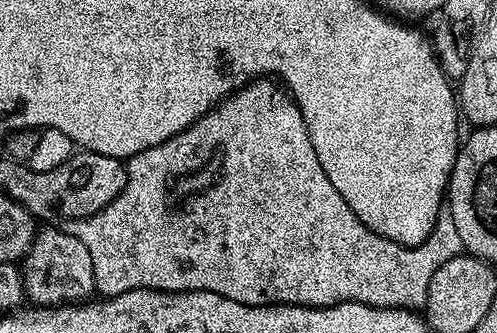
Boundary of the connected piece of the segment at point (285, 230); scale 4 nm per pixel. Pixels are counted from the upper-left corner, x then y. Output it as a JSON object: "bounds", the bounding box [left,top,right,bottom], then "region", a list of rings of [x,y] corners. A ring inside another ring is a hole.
{"bounds":[65,78,464,310],"region":[[[259,78],[249,84],[238,89],[237,92],[226,97],[218,104],[215,104],[209,112],[206,112],[192,126],[188,126],[180,134],[176,134],[168,142],[164,142],[160,146],[152,146],[148,150],[144,150],[140,154],[129,157],[125,161],[126,166],[126,185],[121,194],[114,199],[108,206],[104,206],[104,210],[100,210],[96,214],[92,214],[83,220],[68,220],[65,221],[65,231],[71,232],[76,238],[80,238],[80,242],[84,242],[84,247],[88,249],[88,254],[92,258],[92,274],[94,275],[94,287],[103,297],[119,296],[128,290],[140,290],[141,288],[151,288],[157,292],[211,292],[212,294],[220,294],[224,298],[232,298],[232,302],[240,302],[241,304],[299,304],[301,308],[327,308],[333,304],[367,304],[368,306],[376,306],[377,308],[408,308],[418,310],[426,303],[426,295],[428,294],[428,282],[432,282],[432,274],[436,274],[436,270],[440,270],[440,266],[444,266],[444,262],[448,262],[452,258],[463,255],[464,249],[460,242],[460,233],[456,231],[456,222],[452,222],[449,214],[443,214],[438,217],[436,226],[432,230],[432,234],[428,234],[428,238],[424,242],[420,242],[411,248],[405,248],[403,244],[392,242],[388,238],[384,238],[380,234],[373,232],[368,226],[364,226],[364,222],[360,222],[360,218],[356,218],[356,214],[348,206],[348,202],[344,202],[344,198],[340,198],[340,190],[336,190],[336,186],[332,186],[332,182],[328,182],[328,178],[324,174],[324,166],[320,166],[320,158],[316,158],[316,150],[312,150],[312,138],[308,138],[308,126],[304,126],[304,118],[300,114],[297,104],[294,103],[289,92],[285,87],[279,86],[273,79]]]}

